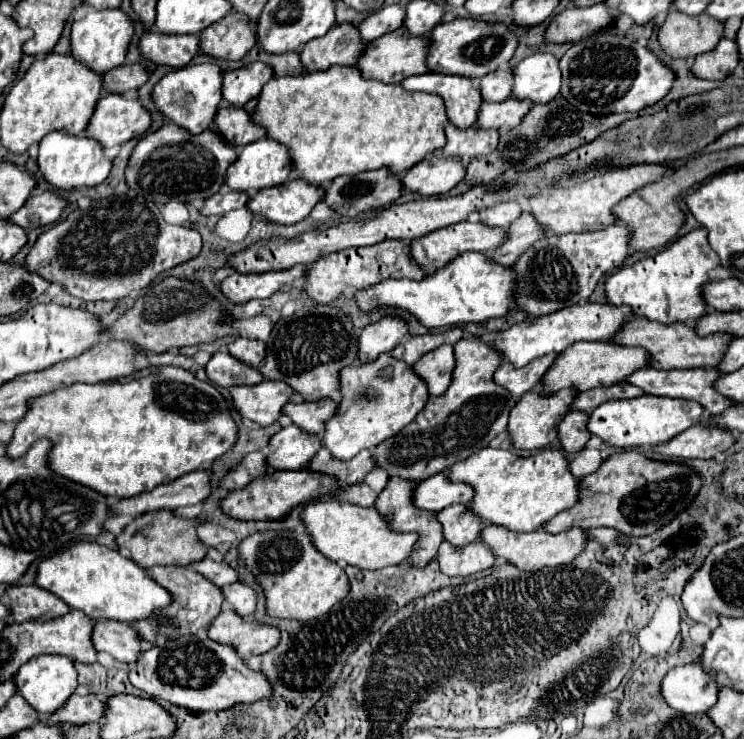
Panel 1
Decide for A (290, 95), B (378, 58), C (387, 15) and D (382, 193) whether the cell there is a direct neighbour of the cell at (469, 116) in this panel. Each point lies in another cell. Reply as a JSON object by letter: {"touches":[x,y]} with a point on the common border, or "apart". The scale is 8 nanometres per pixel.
{"A":{"touches":[431,92]},"B":{"touches":[414,75]},"C":"apart","D":"apart"}

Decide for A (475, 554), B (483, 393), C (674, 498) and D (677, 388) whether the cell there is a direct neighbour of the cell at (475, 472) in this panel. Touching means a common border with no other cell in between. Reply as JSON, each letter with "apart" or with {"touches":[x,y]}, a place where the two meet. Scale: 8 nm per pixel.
{"A":"apart","B":{"touches":[466,458]},"C":{"touches":[568,508]},"D":"apart"}

